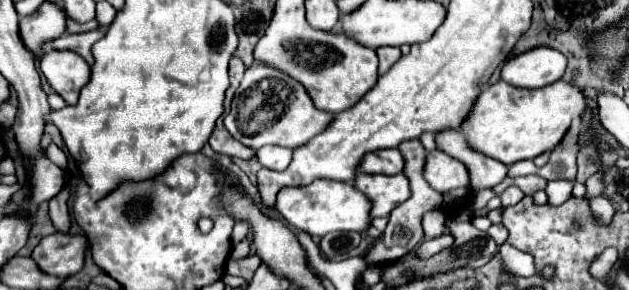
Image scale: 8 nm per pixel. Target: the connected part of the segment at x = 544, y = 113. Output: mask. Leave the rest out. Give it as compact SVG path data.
M500 80L482 90L470 116L462 124L462 132L472 148L510 166L520 160L532 160L544 152L552 152L562 142L572 120L580 118L584 112L584 94L570 82L558 80L538 90L524 90L512 88L512 84L504 84Z

